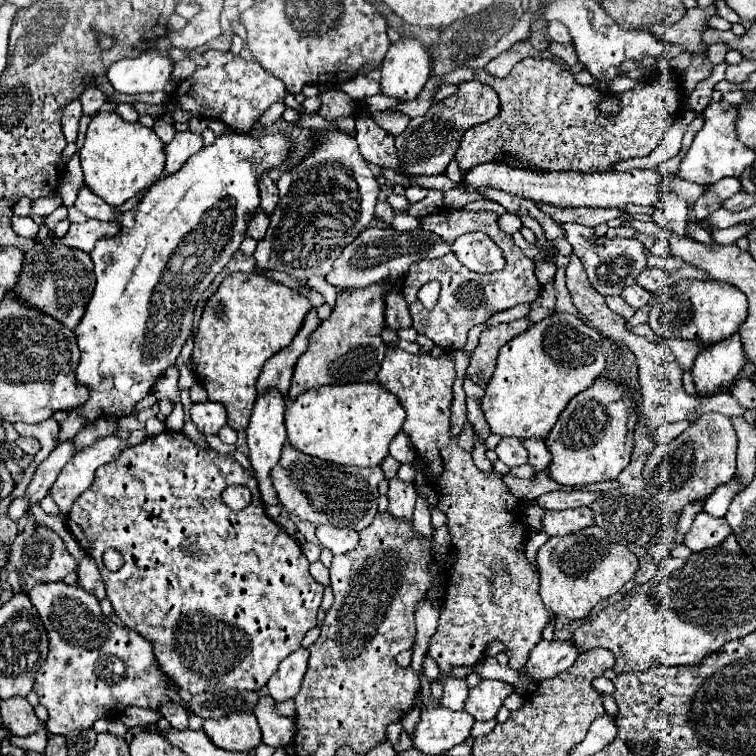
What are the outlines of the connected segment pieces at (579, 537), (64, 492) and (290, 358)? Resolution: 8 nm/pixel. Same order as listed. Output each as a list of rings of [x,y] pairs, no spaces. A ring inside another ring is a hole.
[[[587,526],[571,536],[549,538],[537,554],[539,564],[539,594],[547,610],[555,616],[567,616],[571,620],[583,620],[591,608],[623,588],[625,582],[635,576],[639,564],[625,546],[613,542],[609,534],[597,526]]]
[[[111,434],[77,452],[65,464],[57,482],[51,488],[51,496],[59,506],[59,512],[67,516],[75,498],[93,484],[95,470],[103,464],[115,462],[127,446],[127,440],[121,440],[117,434]]]
[[[313,310],[305,318],[305,324],[303,324],[301,332],[299,332],[299,336],[295,336],[295,340],[291,342],[291,346],[283,348],[271,360],[265,362],[263,372],[261,372],[259,380],[257,380],[257,394],[265,394],[269,388],[277,388],[283,396],[287,396],[289,382],[291,382],[291,376],[293,376],[293,366],[295,366],[297,358],[307,348],[307,336],[317,326],[319,326],[319,318],[317,318],[317,312]]]

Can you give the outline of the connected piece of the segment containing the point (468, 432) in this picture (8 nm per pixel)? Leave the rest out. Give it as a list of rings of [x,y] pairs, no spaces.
[[[467,422],[463,432],[459,434],[459,446],[465,450],[465,452],[473,452],[473,444],[475,444],[475,430],[473,426]]]

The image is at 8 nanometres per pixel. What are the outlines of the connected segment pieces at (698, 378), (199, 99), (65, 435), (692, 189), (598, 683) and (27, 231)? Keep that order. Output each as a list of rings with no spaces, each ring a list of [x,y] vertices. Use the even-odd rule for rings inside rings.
[[[739,332],[705,348],[693,364],[693,382],[699,396],[715,396],[717,388],[729,384],[745,366],[745,352]]]
[[[209,50],[207,66],[197,68],[189,96],[191,96],[191,112],[207,118],[217,118],[237,132],[249,132],[253,124],[269,110],[271,104],[285,100],[287,88],[259,62],[247,62],[229,50],[227,52]]]
[[[73,412],[67,416],[65,422],[61,422],[61,432],[57,436],[57,442],[65,442],[65,440],[71,440],[71,436],[75,436],[85,424],[81,424],[81,418],[79,416],[73,416]]]
[[[679,176],[673,178],[673,180],[669,180],[669,182],[671,182],[673,190],[675,190],[679,196],[685,196],[689,202],[691,202],[691,200],[697,200],[697,198],[707,190],[707,186],[699,186],[699,184],[693,184],[693,182],[681,180]]]
[[[597,678],[597,680],[593,680],[593,688],[597,690],[597,692],[601,692],[603,696],[613,696],[613,692],[615,692],[615,686],[613,686],[613,682],[611,680],[607,680],[607,678]]]
[[[13,216],[13,230],[19,234],[19,236],[25,236],[25,238],[37,238],[37,232],[39,232],[39,226],[27,216],[27,218],[21,218],[21,216]]]

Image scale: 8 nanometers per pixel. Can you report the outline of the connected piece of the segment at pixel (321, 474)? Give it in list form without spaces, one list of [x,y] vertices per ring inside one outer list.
[[[285,444],[281,460],[271,472],[273,486],[277,490],[281,506],[301,520],[309,520],[315,526],[333,524],[339,528],[351,528],[355,532],[371,524],[377,514],[379,492],[377,484],[383,480],[383,470],[375,468],[353,468],[329,464],[311,456],[297,452],[293,446]]]

